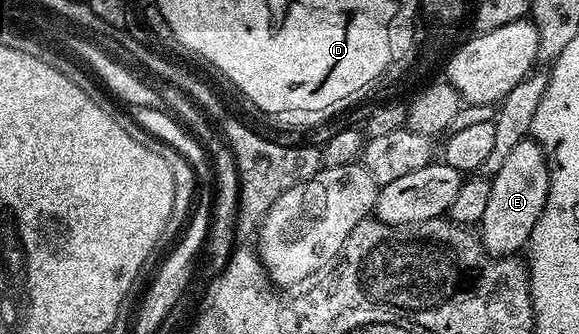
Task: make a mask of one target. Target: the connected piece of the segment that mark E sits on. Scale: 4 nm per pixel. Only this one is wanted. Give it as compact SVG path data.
M531 137L523 138L492 177L490 200L478 224L479 240L489 255L516 256L527 247L530 232L534 232L534 224L538 224L546 208L549 188L548 157L539 142Z

